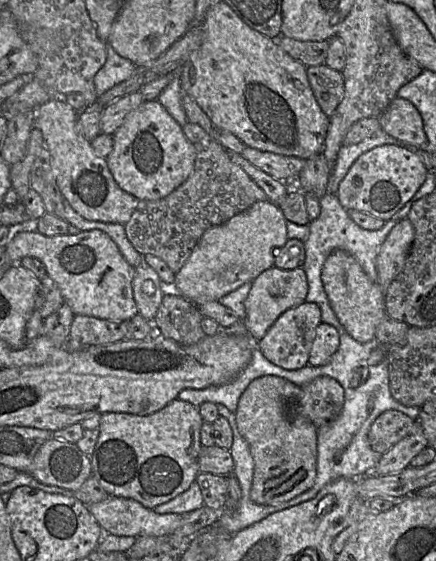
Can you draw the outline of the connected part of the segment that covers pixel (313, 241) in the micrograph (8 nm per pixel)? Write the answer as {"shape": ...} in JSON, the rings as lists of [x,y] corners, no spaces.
{"shape":[[[326,192],[320,198],[320,213],[316,219],[308,224],[309,234],[304,241],[305,260],[302,268],[305,271],[308,291],[305,297],[307,302],[316,303],[321,312],[321,321],[333,325],[339,332],[344,332],[344,328],[332,310],[327,294],[321,280],[321,271],[326,258],[335,250],[343,250],[356,258],[368,277],[377,282],[376,258],[379,249],[387,234],[398,222],[395,214],[384,222],[378,230],[367,230],[356,224],[349,216],[348,211],[341,205],[336,194]]]}

